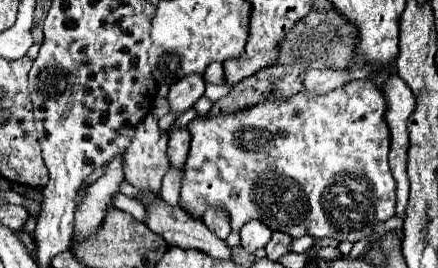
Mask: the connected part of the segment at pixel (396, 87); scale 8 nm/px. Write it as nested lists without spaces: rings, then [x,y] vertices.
[[[393,73],[385,85],[383,93],[387,95],[387,113],[385,121],[391,131],[391,147],[389,147],[389,167],[391,175],[397,183],[397,205],[395,215],[401,217],[407,207],[407,195],[409,195],[409,179],[405,175],[405,147],[407,147],[407,119],[409,111],[413,111],[413,93],[401,79],[397,79],[397,73]]]

